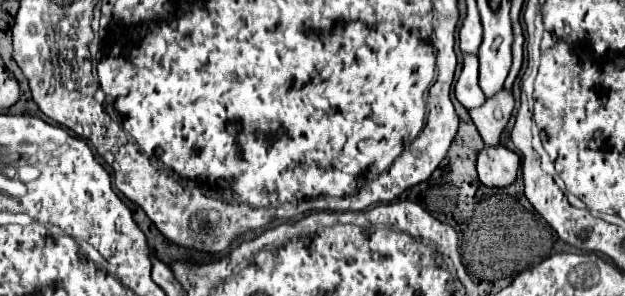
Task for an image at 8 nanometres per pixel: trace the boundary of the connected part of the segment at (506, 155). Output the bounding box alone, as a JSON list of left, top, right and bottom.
[478,146,520,188]

